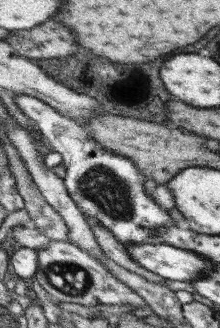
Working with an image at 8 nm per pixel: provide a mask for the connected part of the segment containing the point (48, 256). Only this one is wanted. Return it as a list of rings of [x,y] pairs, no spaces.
[[[51,240],[49,245],[36,252],[38,253],[38,266],[33,278],[59,302],[76,303],[85,305],[85,307],[95,307],[95,305],[134,305],[135,309],[149,307],[143,297],[119,281],[99,260],[69,241]]]

